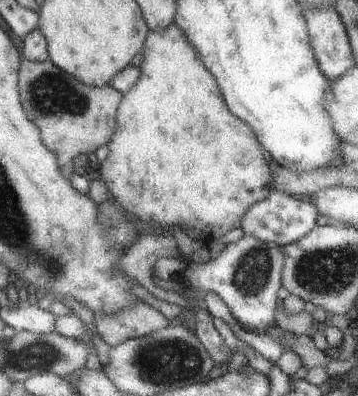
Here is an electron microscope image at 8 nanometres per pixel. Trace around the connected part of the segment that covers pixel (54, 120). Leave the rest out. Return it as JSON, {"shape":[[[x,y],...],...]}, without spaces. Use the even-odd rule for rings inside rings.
{"shape":[[[23,58],[18,67],[17,87],[21,107],[27,115],[27,119],[39,129],[41,145],[54,155],[57,169],[61,171],[61,177],[65,177],[65,179],[71,177],[71,171],[73,171],[71,161],[74,157],[77,157],[78,154],[93,154],[98,147],[109,141],[115,131],[116,109],[122,95],[111,86],[90,88],[77,81],[72,75],[55,67],[49,60],[31,61]]]}

